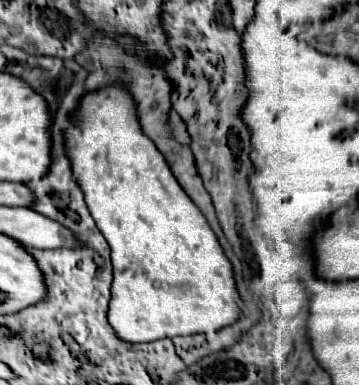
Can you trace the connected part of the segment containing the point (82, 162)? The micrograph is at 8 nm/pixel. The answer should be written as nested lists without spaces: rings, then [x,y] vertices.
[[[111,81],[109,85],[105,85],[103,89],[97,91],[89,91],[85,93],[85,97],[81,97],[81,105],[75,109],[73,113],[73,127],[65,129],[65,151],[71,163],[71,171],[75,175],[77,185],[83,189],[85,195],[85,203],[89,207],[91,217],[95,219],[99,231],[105,235],[109,247],[111,247],[111,261],[113,261],[113,287],[111,287],[111,303],[109,303],[109,325],[113,325],[113,331],[117,333],[117,337],[121,337],[121,341],[131,341],[131,343],[149,343],[149,341],[157,341],[157,339],[173,339],[177,335],[195,335],[195,333],[213,333],[219,331],[221,327],[227,327],[231,323],[235,323],[241,317],[241,307],[239,307],[239,295],[235,289],[235,279],[233,279],[233,271],[231,271],[231,263],[225,257],[215,233],[211,231],[209,223],[205,221],[203,213],[197,209],[197,205],[187,197],[187,193],[181,189],[181,185],[177,183],[175,175],[171,173],[165,157],[159,153],[159,149],[155,147],[155,143],[143,133],[141,125],[139,125],[139,117],[137,117],[137,103],[131,95],[131,91],[127,89],[127,85],[123,81]]]

